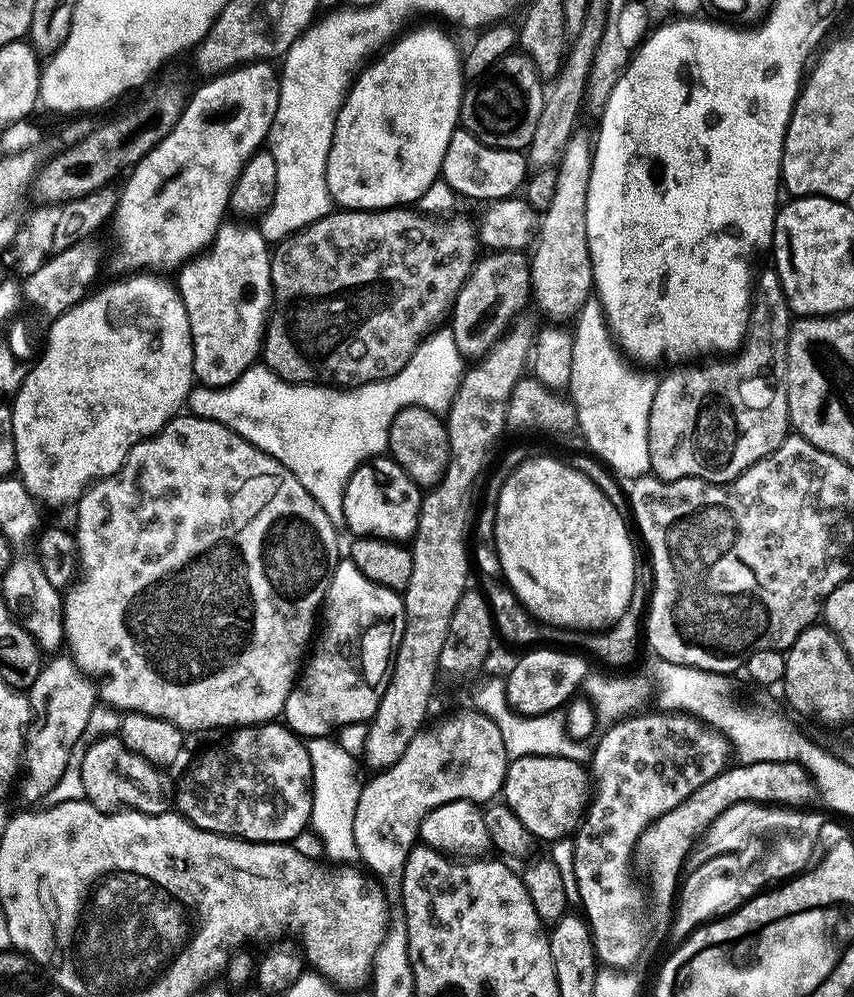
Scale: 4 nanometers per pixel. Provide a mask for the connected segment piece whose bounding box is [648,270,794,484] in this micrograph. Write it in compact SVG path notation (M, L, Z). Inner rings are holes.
M768 270L755 277L752 318L748 334L744 338L742 351L731 358L720 358L717 364L700 362L688 366L688 376L682 376L682 386L674 384L674 374L669 371L657 383L654 403L650 406L650 442L651 475L658 479L677 480L678 478L698 478L711 484L726 484L736 480L754 462L766 458L790 434L788 423L788 332L794 323L793 313L784 297L780 276L774 270ZM676 402L680 404L694 402L692 408L684 406L680 418L676 418Z

